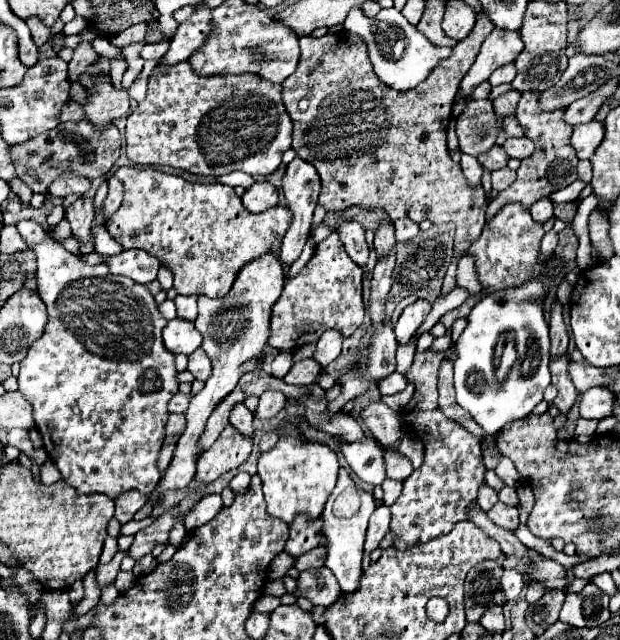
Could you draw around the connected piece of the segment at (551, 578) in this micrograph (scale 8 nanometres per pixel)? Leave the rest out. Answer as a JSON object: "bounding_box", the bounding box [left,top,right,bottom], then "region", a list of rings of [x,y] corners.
{"bounding_box":[529,557,567,589],"region":[[[535,557],[535,563],[537,563],[535,569],[531,569],[531,573],[529,573],[531,579],[545,581],[549,589],[563,589],[565,587],[567,571],[559,563],[545,559],[545,557],[539,557],[539,559]]]}

